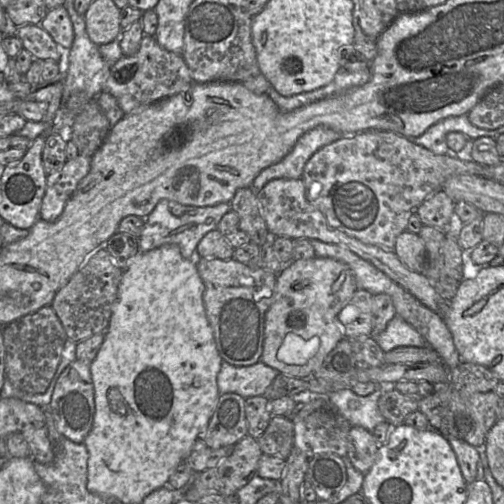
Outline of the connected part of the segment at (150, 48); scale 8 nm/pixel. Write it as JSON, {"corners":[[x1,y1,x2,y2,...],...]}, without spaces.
{"corners":[[144,35,141,40,140,48,136,54,132,56,123,55,110,67,109,76,105,81,103,91,111,94,117,100,117,103,124,114,127,115,165,98,186,91,193,84,194,81,184,58,162,48,154,37]]}

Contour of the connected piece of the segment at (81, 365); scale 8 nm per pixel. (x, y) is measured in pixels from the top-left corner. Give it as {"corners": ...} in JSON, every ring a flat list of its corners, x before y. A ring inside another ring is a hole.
{"corners":[[76,359,64,369,55,385,49,408,47,408,53,416,57,431,76,444,84,442,94,420,94,387,90,363]]}

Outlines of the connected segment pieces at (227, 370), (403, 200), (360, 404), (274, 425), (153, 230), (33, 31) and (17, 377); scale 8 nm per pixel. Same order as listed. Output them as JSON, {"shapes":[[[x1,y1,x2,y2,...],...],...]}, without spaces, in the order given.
{"shapes":[[[223,360,217,375,219,394,235,393,244,399,261,396,278,374,262,361,250,366,234,366]],[[367,130,343,136,321,148,308,160,301,179,304,181,307,201,318,209,328,224,363,243,394,250,397,237,406,230,408,218,413,211,443,183,455,175,478,175,485,177,484,165,469,156,436,155,415,144,411,139,390,131]],[[379,386,368,396,359,396,351,389,342,389,327,396,328,408,346,419,350,425,361,426,372,432,374,428,386,421,378,408,378,400,385,392]],[[272,416,264,433,257,438,262,453,286,459,294,446,294,423,285,416]],[[163,199,145,218,145,225,138,237,139,252,147,252,162,245,174,244,185,259,196,259,196,249,201,239,210,231,217,229,222,217,233,211,230,203,219,203,208,207,194,207]],[[40,25,19,26,15,36,21,39,23,47,32,54,35,60,60,61,58,45]],[[48,305,2,327,5,347,5,376,18,390,27,394,43,394,61,360,68,339,54,309]]]}

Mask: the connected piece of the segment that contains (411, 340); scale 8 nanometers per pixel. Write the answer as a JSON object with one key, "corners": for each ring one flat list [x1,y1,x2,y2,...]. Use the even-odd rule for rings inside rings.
{"corners":[[398,314,374,339,385,353,397,347,424,347,428,345,422,334]]}

